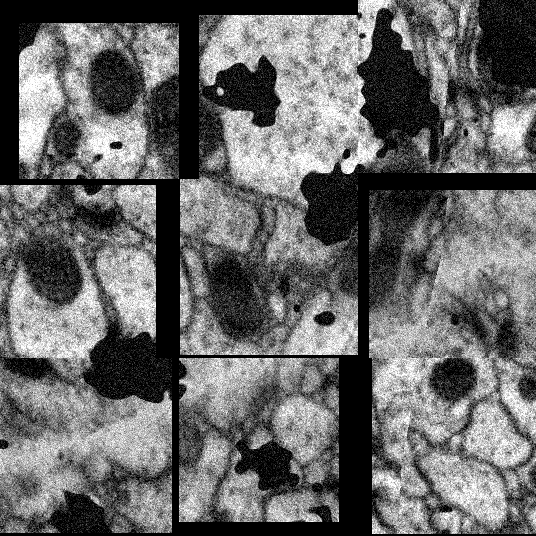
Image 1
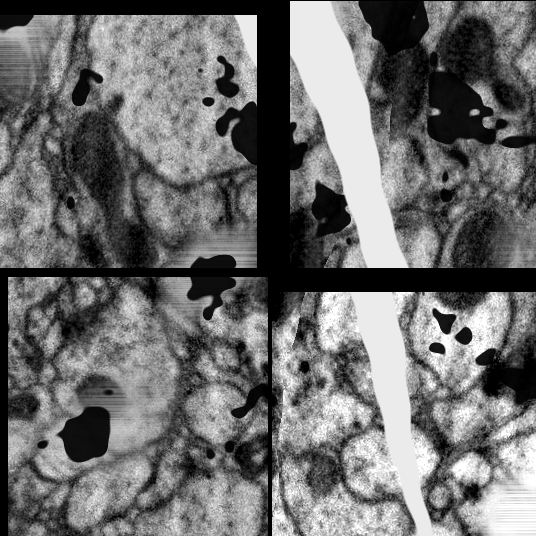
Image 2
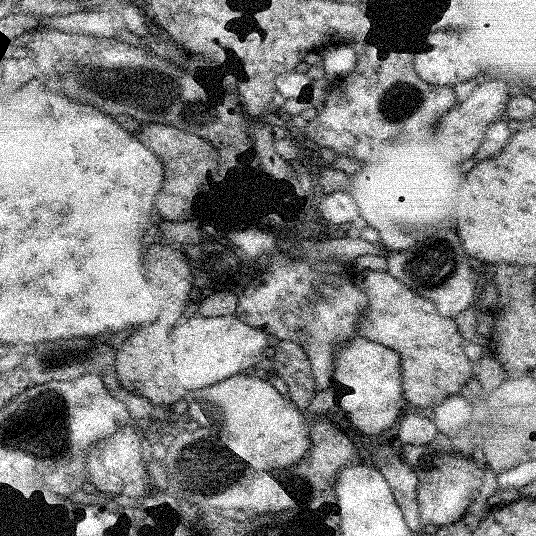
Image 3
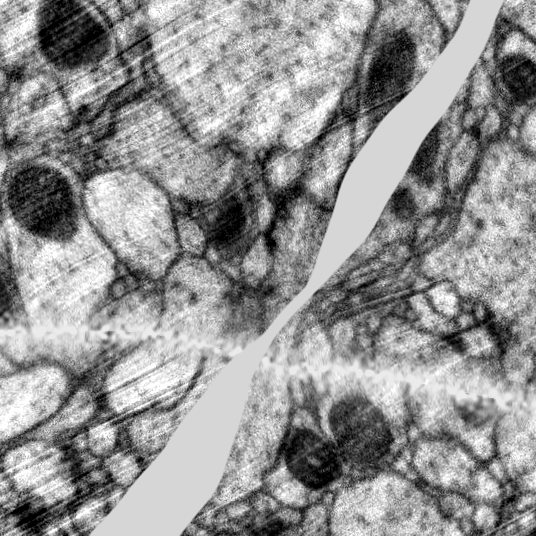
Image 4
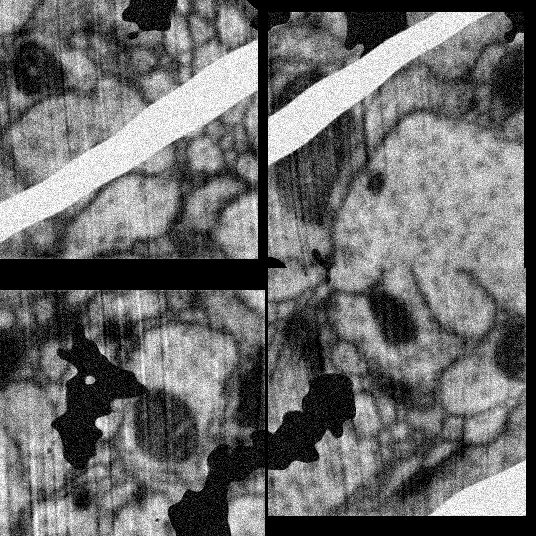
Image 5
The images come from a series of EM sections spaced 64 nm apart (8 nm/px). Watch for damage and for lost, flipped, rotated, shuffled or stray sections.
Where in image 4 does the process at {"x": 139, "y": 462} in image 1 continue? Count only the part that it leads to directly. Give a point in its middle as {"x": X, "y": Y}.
{"x": 157, "y": 378}

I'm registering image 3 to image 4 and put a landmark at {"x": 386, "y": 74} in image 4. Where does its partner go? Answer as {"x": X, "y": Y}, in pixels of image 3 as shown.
{"x": 91, "y": 81}

